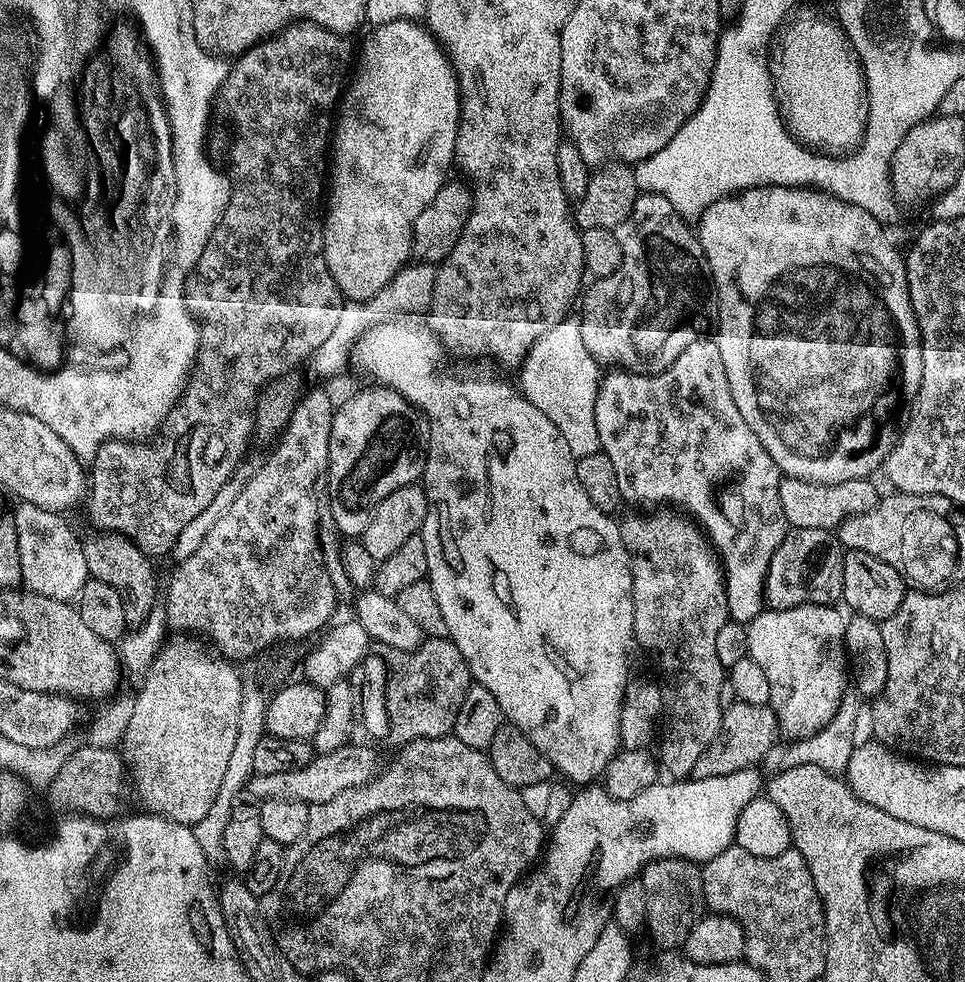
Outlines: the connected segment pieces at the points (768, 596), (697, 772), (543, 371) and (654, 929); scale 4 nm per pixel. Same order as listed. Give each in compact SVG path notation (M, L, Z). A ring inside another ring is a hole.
M794 528L774 550L764 582L764 602L771 611L790 610L803 604L835 605L844 595L845 549L827 528Z
M737 700L729 709L724 710L720 732L714 742L706 748L706 754L698 758L698 766L694 766L691 779L714 778L741 772L747 768L756 768L759 760L771 750L775 740L778 740L778 725L776 714L771 707L750 706Z
M565 318L554 326L554 330L540 338L529 350L518 375L524 399L538 406L538 410L542 410L542 414L554 422L558 434L566 438L566 446L570 446L573 457L590 456L600 451L594 406L602 370L590 350L586 350L586 342L582 342L579 319Z
M651 860L638 879L646 898L644 918L649 938L658 947L664 948L660 950L683 949L690 930L697 922L699 908L702 908L698 895L702 880L697 865L691 860Z

